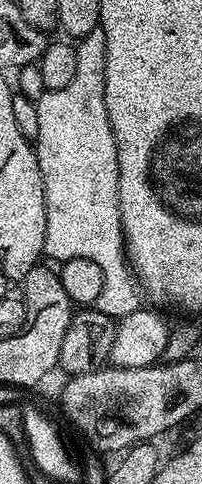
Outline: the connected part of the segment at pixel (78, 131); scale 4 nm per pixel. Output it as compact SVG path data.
M99 25L76 43L76 73L65 89L45 90L37 99L40 129L36 140L38 164L44 181L46 198L46 240L44 252L64 264L70 259L84 257L100 265L104 273L104 289L96 310L112 317L115 321L143 306L144 292L134 274L130 260L126 257L126 236L122 233L120 217L120 169L116 157L116 141L112 125L108 121L108 105L104 105L104 69L106 68L106 38L104 29Z

